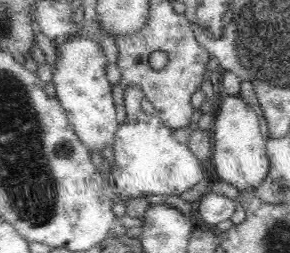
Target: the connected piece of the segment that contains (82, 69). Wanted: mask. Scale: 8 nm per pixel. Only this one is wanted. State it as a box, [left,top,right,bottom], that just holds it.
[54,37,122,153]

